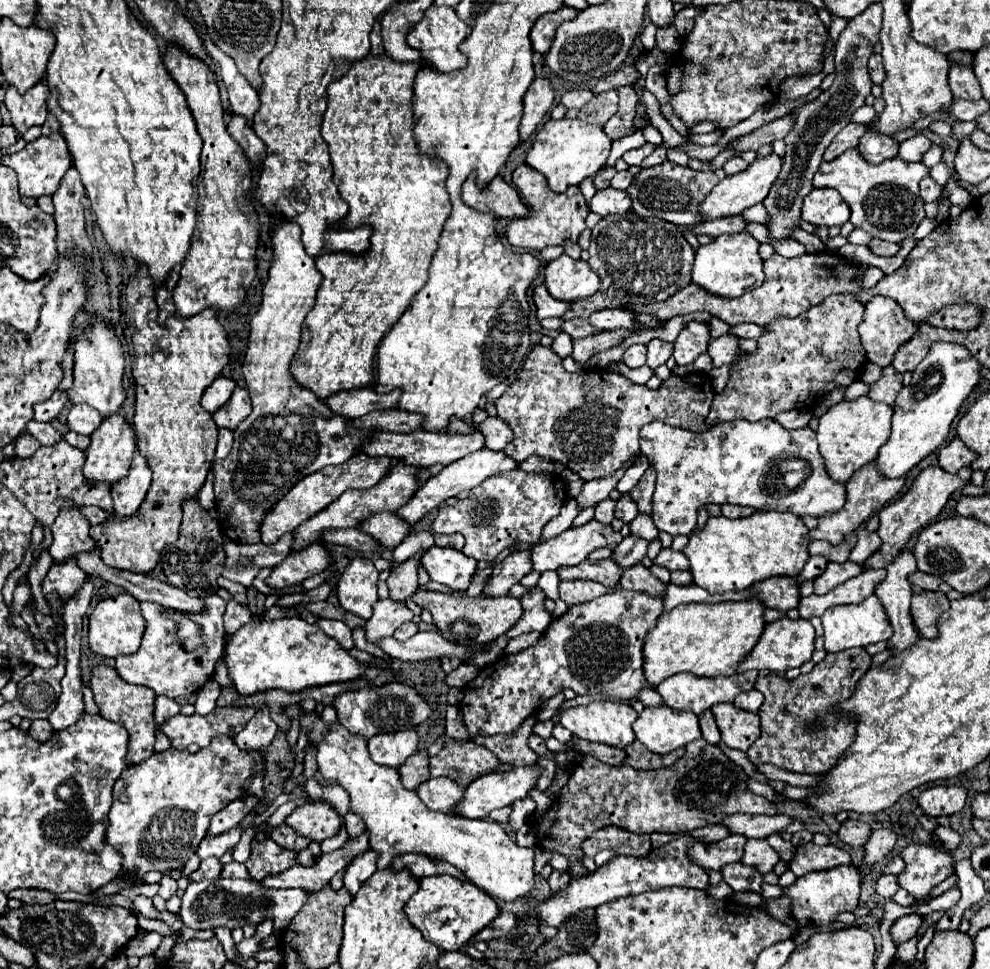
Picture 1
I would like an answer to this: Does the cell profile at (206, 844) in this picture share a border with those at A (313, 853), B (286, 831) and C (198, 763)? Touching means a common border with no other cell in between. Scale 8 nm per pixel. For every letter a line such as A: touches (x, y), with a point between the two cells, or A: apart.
A: apart
B: apart
C: touches (200, 842)

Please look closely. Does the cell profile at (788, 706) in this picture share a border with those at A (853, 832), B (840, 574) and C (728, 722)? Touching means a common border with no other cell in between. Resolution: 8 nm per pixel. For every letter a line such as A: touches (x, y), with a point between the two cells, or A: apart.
A: apart
B: apart
C: touches (759, 732)

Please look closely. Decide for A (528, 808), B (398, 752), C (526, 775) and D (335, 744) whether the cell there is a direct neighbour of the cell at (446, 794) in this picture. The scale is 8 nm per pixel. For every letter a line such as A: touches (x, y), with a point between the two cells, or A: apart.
A: apart
B: apart
C: touches (459, 799)
D: touches (428, 807)

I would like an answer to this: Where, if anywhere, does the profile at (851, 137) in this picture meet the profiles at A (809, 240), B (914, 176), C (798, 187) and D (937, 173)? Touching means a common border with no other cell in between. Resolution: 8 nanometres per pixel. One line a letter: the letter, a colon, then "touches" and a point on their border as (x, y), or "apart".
A: apart
B: touches (839, 155)
C: touches (832, 140)
D: apart

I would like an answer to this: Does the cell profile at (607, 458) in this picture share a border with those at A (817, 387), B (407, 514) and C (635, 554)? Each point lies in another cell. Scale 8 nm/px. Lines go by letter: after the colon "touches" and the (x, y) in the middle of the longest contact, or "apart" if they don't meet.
A: touches (709, 411)
B: touches (509, 457)
C: apart

